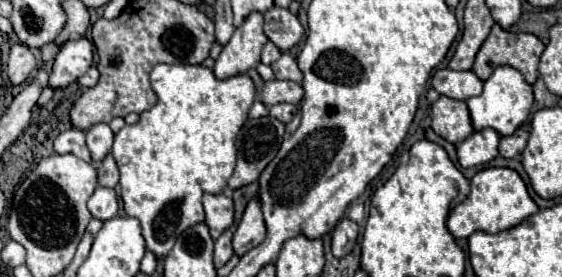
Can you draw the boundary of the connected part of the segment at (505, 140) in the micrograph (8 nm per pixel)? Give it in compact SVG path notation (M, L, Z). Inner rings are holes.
M518 128L514 134L500 138L500 154L504 158L518 158L526 148L526 142L528 142L528 130Z

